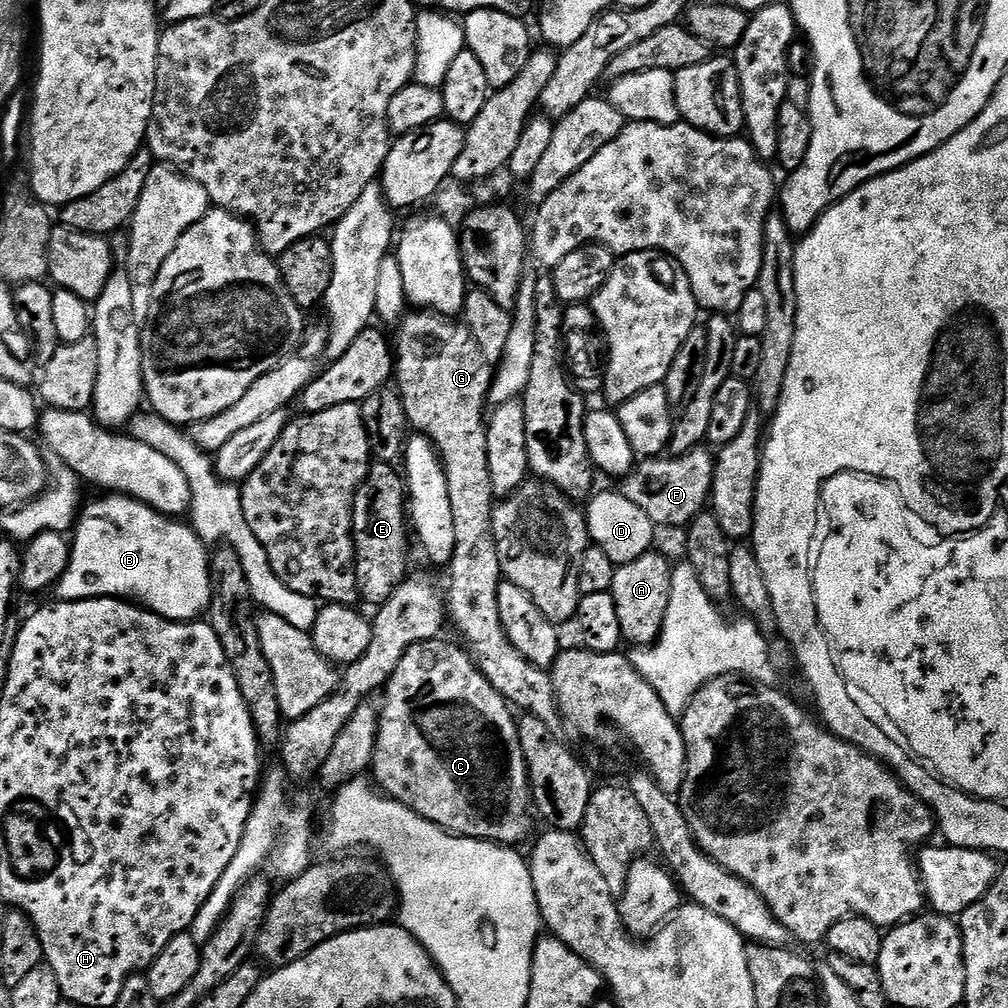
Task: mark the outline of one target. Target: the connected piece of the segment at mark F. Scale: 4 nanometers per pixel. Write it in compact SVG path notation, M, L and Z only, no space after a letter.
M697 446L681 456L669 458L661 454L641 459L623 481L624 496L630 498L634 506L642 506L642 510L646 510L646 518L650 518L653 524L669 524L672 528L683 529L705 511L712 494L716 457L707 450L707 447Z

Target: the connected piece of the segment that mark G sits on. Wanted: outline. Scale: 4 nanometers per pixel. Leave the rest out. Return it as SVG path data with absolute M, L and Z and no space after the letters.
M412 310L400 321L395 332L395 387L406 406L409 425L419 435L427 436L428 440L436 445L436 452L446 470L446 487L450 490L450 507L454 514L454 558L446 568L448 584L452 587L446 592L446 606L450 611L451 621L453 618L456 622L461 636L459 639L475 662L476 669L490 682L490 686L494 686L494 690L498 690L498 694L502 694L502 698L507 700L513 709L521 708L521 713L549 722L555 721L558 705L551 675L545 669L526 662L526 658L522 658L522 654L518 654L518 650L510 646L510 638L506 638L506 630L502 630L502 622L498 618L498 586L502 573L496 539L492 533L494 497L490 486L490 461L486 455L486 409L490 404L488 392L492 388L494 365L486 362L470 330L456 318L441 316L440 313L431 310Z

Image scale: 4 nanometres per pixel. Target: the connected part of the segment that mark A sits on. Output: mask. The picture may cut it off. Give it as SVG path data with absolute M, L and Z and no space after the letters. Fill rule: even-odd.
M659 550L642 554L634 562L619 565L612 583L612 597L618 606L618 622L622 625L622 634L632 646L651 646L655 644L662 626L666 622L666 610L670 606L672 593L673 565Z

